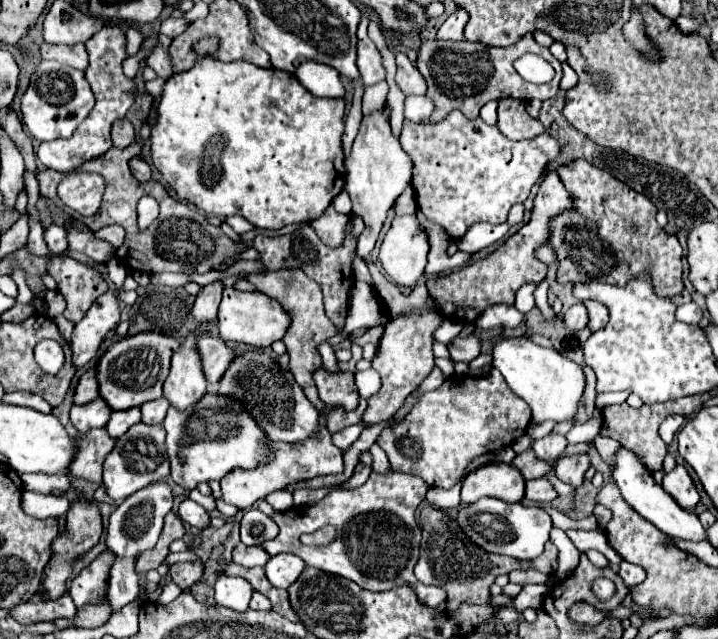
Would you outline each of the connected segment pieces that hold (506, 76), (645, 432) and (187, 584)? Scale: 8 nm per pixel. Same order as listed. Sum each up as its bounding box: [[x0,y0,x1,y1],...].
[[417,33,561,123],[601,397,699,471],[169,561,203,589]]

